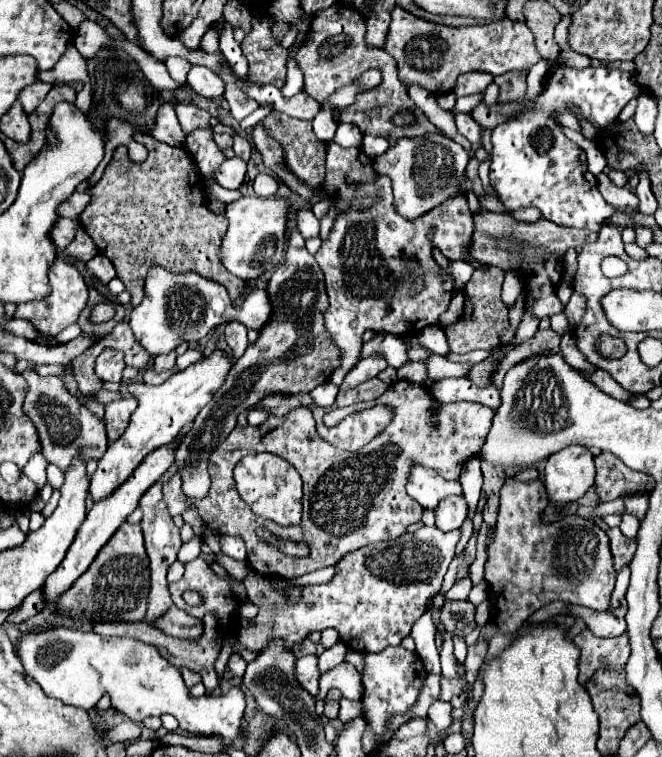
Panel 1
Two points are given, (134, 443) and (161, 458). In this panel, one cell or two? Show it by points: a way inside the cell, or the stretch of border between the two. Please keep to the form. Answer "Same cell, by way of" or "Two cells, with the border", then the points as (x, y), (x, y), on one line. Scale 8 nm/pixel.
Two cells, with the border (124, 483), (136, 470), (136, 467), (139, 467), (140, 463), (143, 463), (143, 460), (149, 454), (152, 454), (152, 451), (171, 443), (180, 434)

